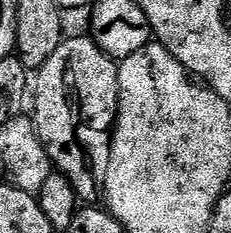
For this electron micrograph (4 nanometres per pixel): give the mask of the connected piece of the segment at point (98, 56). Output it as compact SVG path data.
M69 36L58 47L58 51L54 51L54 55L50 55L50 59L46 59L44 66L35 74L34 77L34 97L36 93L36 110L30 113L32 124L36 126L36 134L42 143L42 147L46 147L46 155L50 155L53 166L59 172L63 173L68 181L74 187L77 198L84 203L92 203L92 201L101 196L104 187L104 176L108 173L108 164L110 163L110 151L112 150L112 130L116 128L116 112L120 106L120 84L118 83L118 75L120 74L117 62L107 57L91 39L91 36L84 37Z

